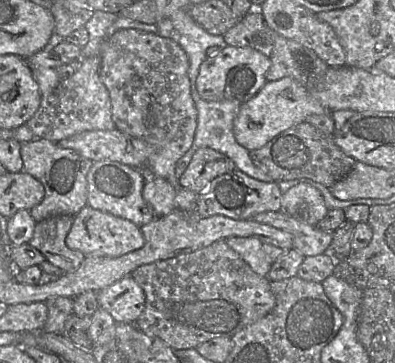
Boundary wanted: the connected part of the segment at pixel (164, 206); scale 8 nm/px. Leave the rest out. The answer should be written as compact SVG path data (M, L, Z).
M148 177L142 196L153 208L157 217L165 216L175 210L174 199L177 187L160 177Z

